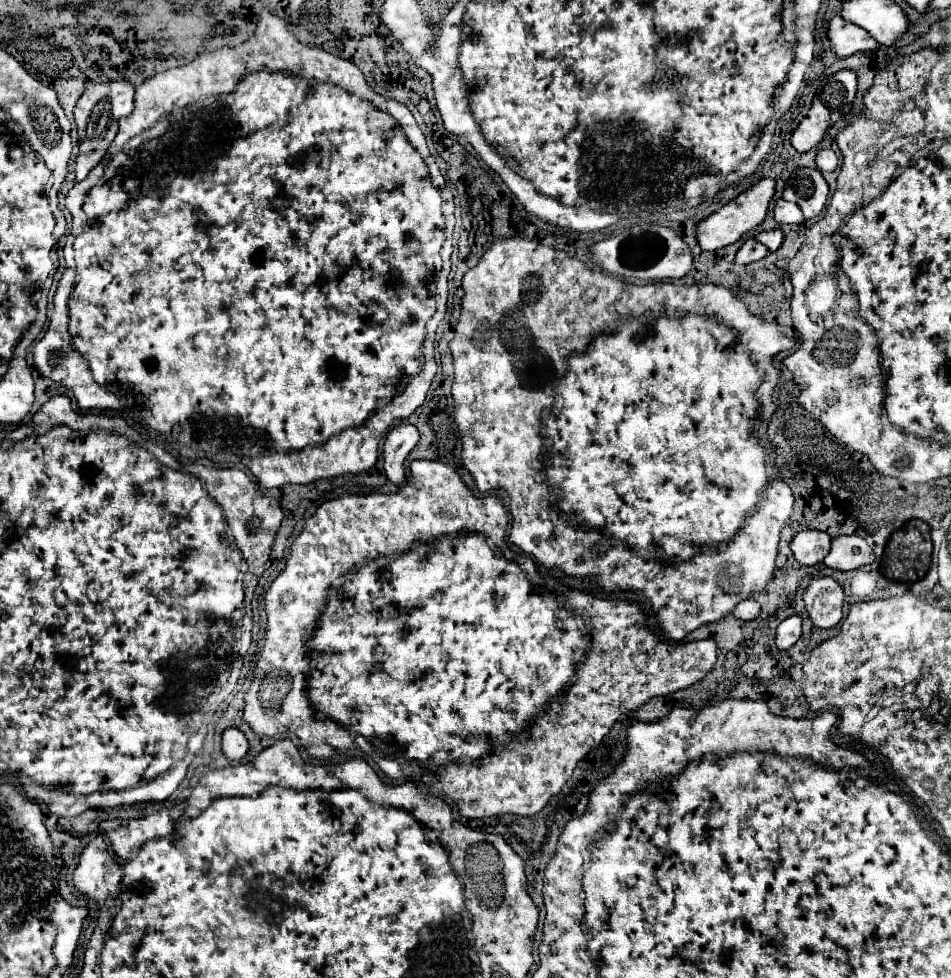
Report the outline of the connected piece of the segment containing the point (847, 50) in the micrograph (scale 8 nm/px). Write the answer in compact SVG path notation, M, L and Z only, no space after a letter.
M833 16L829 22L829 40L839 58L853 56L857 52L875 52L879 44L859 26L847 22L843 16Z

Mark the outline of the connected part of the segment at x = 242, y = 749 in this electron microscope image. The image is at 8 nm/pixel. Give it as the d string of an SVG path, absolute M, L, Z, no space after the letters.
M227 728L223 732L223 742L221 742L221 750L227 758L231 760L241 760L247 750L249 750L249 742L245 738L245 734L239 728Z

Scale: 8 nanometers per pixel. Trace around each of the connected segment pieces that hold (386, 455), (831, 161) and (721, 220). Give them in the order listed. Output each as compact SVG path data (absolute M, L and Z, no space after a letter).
M397 426L387 434L385 446L383 446L383 460L385 460L385 474L389 482L395 486L405 482L405 460L411 454L411 450L419 442L419 432L415 426Z
M831 148L819 150L815 162L817 162L817 168L819 168L821 172L833 172L833 170L837 168L837 156L835 156L835 152L833 152Z
M763 178L755 186L751 186L749 190L741 192L735 200L725 204L721 210L713 212L703 222L699 222L699 226L697 226L697 242L699 242L701 250L725 248L725 246L733 244L735 240L739 240L745 232L757 228L767 216L767 208L769 208L769 202L771 202L773 194L775 194L775 180L773 178Z

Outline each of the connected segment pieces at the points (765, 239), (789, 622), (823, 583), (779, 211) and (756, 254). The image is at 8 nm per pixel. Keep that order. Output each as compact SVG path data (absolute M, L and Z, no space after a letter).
M775 228L775 230L769 230L769 232L761 232L761 234L757 234L755 236L761 244L765 244L771 252L775 252L779 246L781 246L781 242L783 242L783 232L779 230L779 228Z
M789 616L777 626L777 648L779 650L789 650L801 636L801 618L799 616Z
M823 576L811 580L803 594L803 600L805 610L817 628L833 628L839 624L843 590L833 578Z
M779 200L775 204L775 220L779 224L801 224L805 218L803 218L803 212L801 212L801 208L797 204Z
M749 238L737 252L735 256L735 262L737 264L751 264L751 262L757 262L761 258L765 258L769 254L769 250L765 246L761 246L755 238Z

